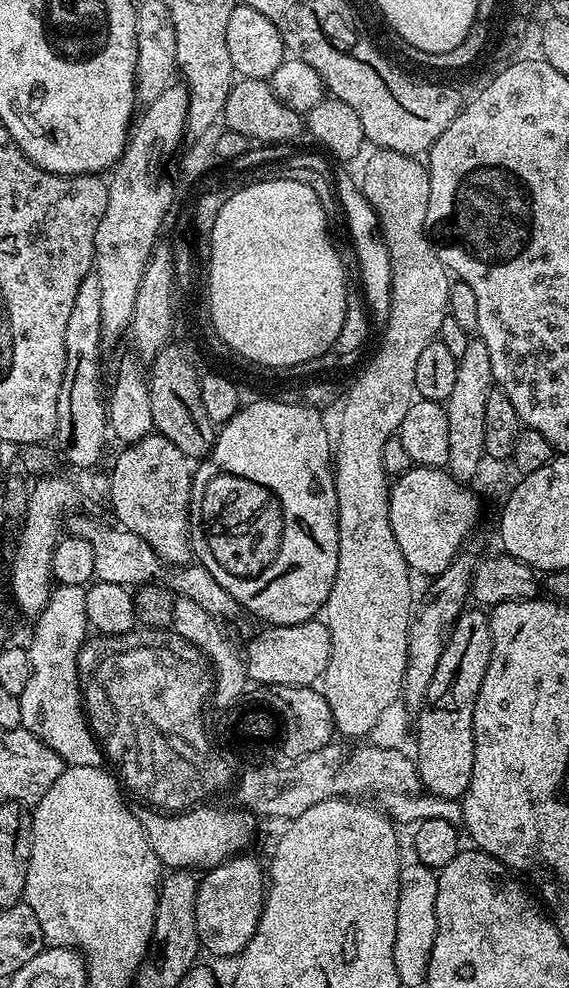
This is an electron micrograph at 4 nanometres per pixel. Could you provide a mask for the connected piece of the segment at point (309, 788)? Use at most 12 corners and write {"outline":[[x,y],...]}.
{"outline":[[333,742],[245,769],[241,809],[283,822],[367,798],[397,825],[459,825],[459,799],[427,792],[402,749]]}

